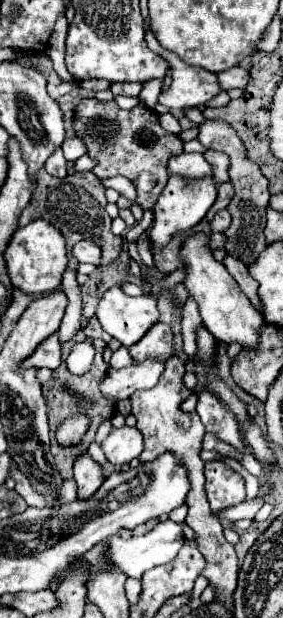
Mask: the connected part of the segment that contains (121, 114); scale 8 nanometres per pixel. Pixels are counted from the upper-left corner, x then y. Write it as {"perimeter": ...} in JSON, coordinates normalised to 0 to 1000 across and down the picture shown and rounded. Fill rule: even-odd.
{"perimeter":[[[290,160],[261,176],[254,206],[269,222],[304,235],[304,251],[339,261],[325,280],[353,290],[396,283],[452,286],[481,303],[481,328],[516,341],[544,335],[544,325],[572,312],[587,299],[587,261],[643,248],[643,225],[572,209],[558,199],[558,183],[481,170],[473,176],[424,176],[410,163],[346,163],[346,160]]]}

